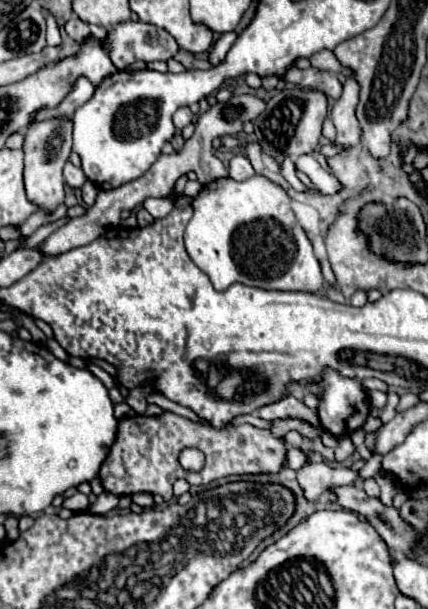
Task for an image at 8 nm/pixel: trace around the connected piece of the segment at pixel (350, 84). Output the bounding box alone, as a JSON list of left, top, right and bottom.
[320,77,362,157]

